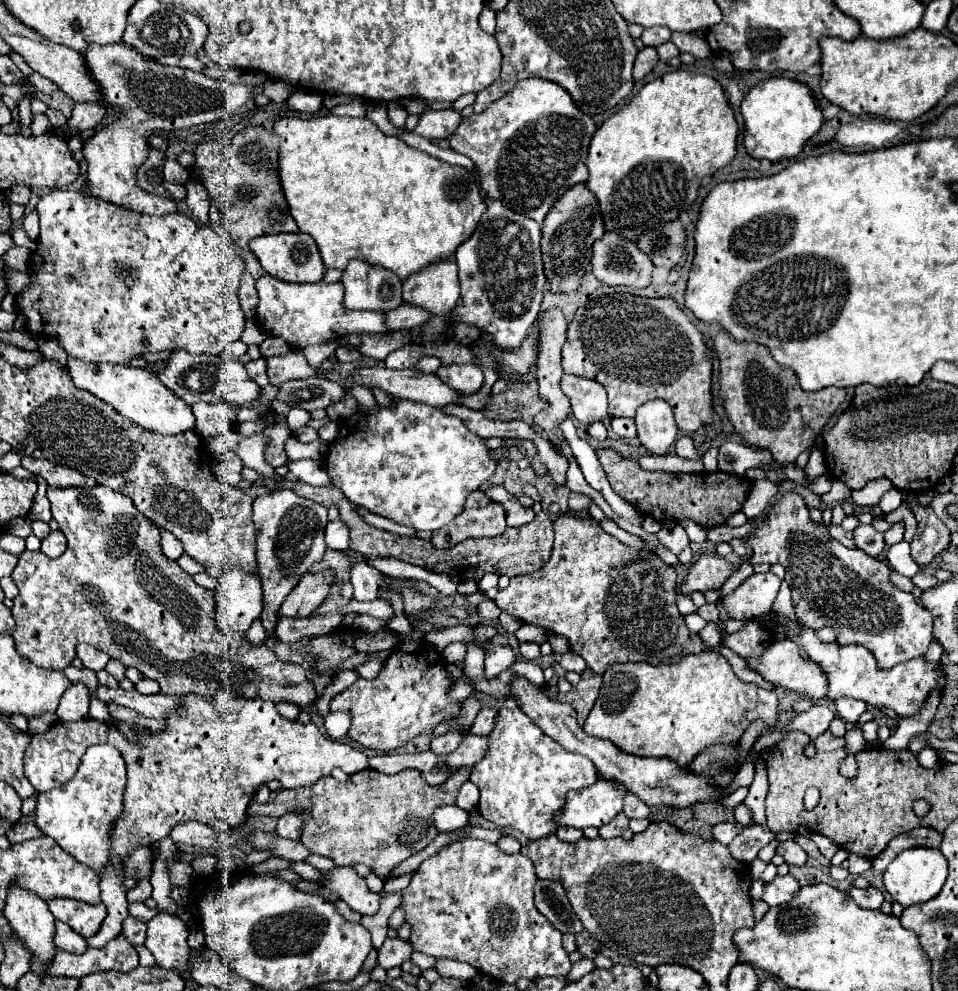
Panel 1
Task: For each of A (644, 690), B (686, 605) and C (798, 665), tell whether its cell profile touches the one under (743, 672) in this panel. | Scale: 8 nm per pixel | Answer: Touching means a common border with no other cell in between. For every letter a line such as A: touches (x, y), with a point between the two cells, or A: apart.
A: touches (742, 679)
B: apart
C: touches (759, 674)

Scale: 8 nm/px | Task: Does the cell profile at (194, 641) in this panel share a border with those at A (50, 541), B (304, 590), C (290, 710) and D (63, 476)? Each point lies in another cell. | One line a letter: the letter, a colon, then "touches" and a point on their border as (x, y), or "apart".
A: touches (51, 557)
B: apart
C: touches (290, 701)
D: touches (71, 487)

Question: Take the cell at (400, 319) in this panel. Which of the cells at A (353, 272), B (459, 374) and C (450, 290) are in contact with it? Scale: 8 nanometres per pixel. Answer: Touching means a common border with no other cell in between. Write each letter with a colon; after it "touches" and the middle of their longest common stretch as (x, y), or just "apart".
A: touches (394, 309)
B: apart
C: touches (418, 307)

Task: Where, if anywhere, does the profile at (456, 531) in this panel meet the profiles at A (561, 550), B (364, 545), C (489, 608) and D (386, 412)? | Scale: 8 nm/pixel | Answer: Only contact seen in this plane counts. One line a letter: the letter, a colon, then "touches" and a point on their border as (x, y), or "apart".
A: apart
B: touches (466, 539)
C: apart
D: touches (460, 513)

